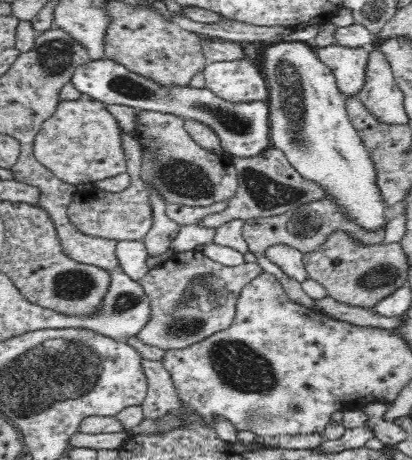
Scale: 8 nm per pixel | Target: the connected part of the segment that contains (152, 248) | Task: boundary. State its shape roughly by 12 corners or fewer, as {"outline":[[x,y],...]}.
{"outline":[[150,192],[154,224],[143,242],[149,256],[172,248],[180,225],[166,204]]}

